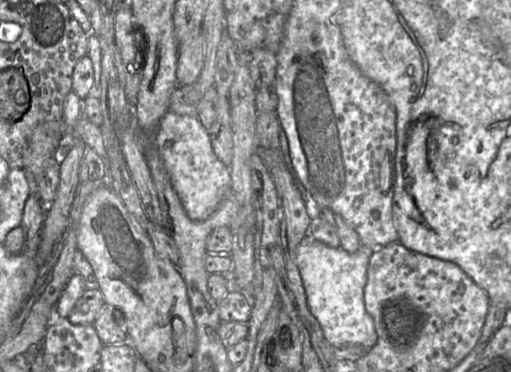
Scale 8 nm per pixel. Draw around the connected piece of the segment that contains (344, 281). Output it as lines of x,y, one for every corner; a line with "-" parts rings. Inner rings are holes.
317,240
298,247
296,263
308,308
334,349
350,345
370,349
377,340
373,320
364,304
364,288
371,252
361,245
357,252
348,253
341,247
331,248

